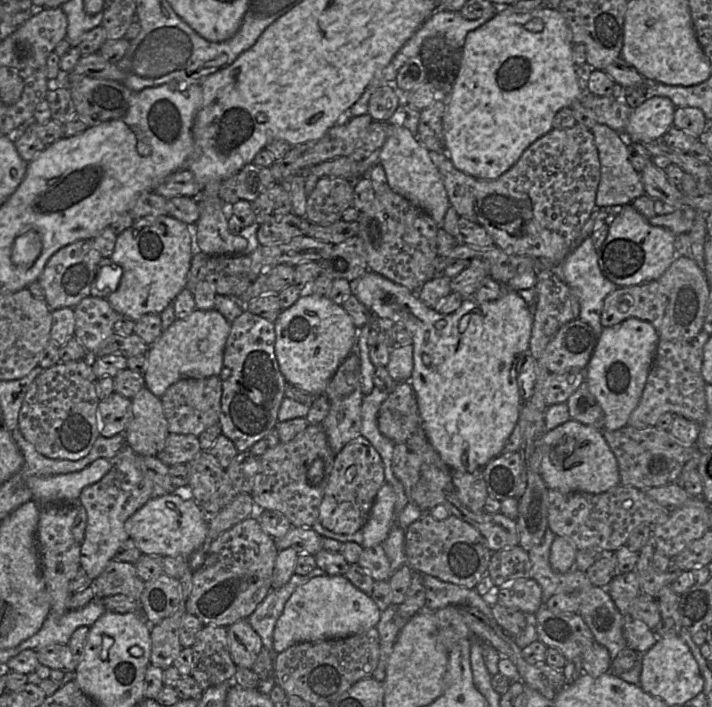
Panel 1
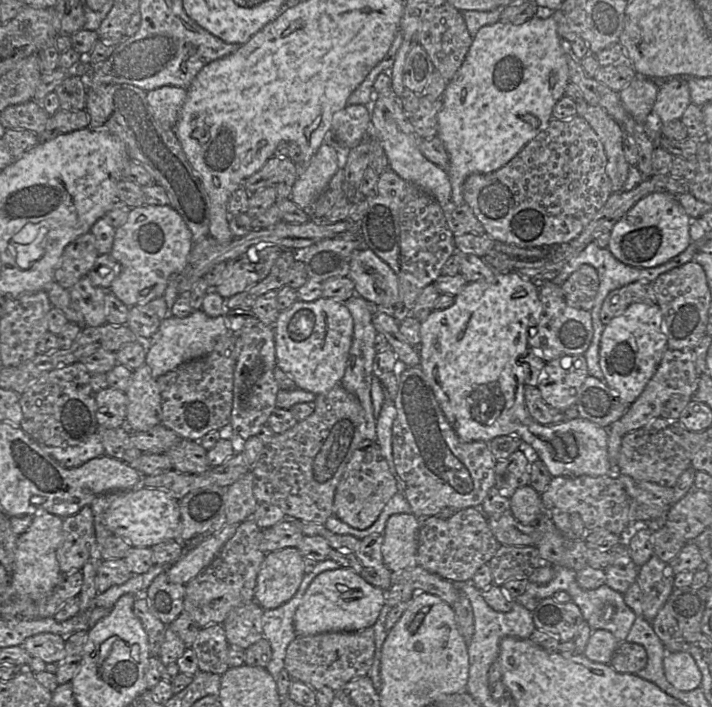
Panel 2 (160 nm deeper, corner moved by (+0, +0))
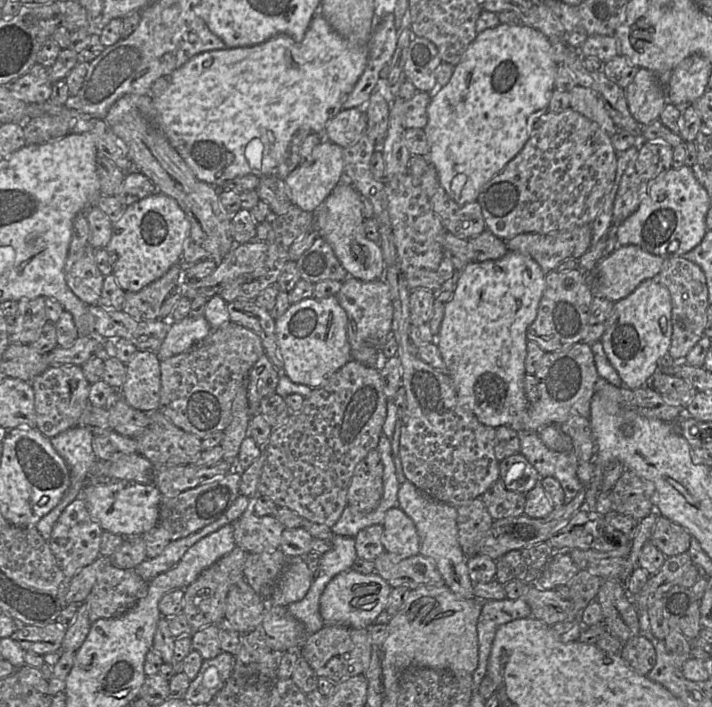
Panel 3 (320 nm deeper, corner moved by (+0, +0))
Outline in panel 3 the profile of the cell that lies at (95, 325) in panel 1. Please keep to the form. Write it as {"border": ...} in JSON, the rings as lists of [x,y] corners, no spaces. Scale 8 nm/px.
{"border":[[[87,245],[66,258],[64,273],[69,289],[85,304],[99,305],[104,275],[96,265],[94,248]]]}

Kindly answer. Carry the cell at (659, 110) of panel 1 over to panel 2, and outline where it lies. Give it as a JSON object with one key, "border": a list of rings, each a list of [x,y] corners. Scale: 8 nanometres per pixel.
{"border":[[[673,77],[659,87],[651,115],[657,116],[660,124],[680,120],[690,104],[687,81],[682,77]]]}

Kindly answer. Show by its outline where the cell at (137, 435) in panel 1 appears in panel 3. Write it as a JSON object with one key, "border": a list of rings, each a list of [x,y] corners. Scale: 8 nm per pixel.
{"border":[[[138,350],[126,364],[126,378],[119,391],[131,407],[146,413],[159,409],[160,362],[155,352]]]}

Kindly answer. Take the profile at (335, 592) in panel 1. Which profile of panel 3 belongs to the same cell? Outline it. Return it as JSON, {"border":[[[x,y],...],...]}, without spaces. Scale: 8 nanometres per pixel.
{"border":[[[350,568],[333,577],[320,597],[320,615],[325,625],[368,628],[386,608],[392,587],[376,572],[362,574]]]}

